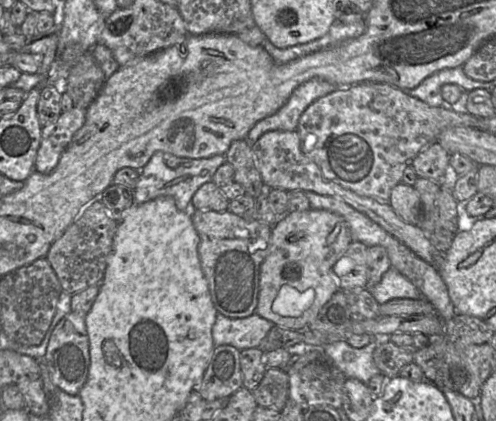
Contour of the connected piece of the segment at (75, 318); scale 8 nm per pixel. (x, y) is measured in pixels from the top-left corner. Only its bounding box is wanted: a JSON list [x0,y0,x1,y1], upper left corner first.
[42,311,89,396]

